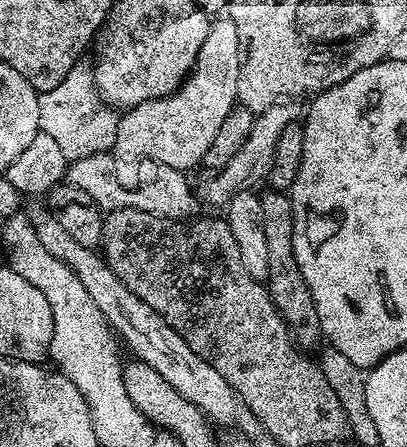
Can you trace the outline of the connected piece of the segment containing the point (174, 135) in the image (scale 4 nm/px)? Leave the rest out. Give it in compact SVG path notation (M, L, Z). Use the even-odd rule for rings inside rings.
M229 16L219 17L211 25L198 61L178 93L129 107L119 117L113 153L122 159L146 158L150 162L163 162L183 172L190 172L197 162L199 165L205 159L216 132L220 132L224 116L228 116L238 102L243 49L234 21Z

